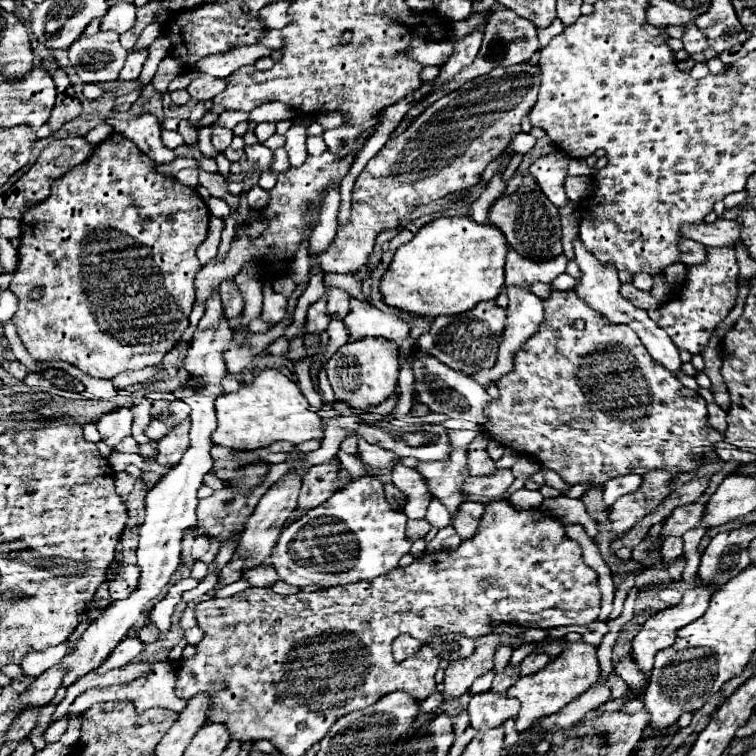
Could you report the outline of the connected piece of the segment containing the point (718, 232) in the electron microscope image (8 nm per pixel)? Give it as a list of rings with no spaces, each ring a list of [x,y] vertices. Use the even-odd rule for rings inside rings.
[[[718,219],[712,225],[700,223],[700,225],[688,225],[684,229],[684,237],[698,241],[706,247],[726,247],[726,245],[736,245],[740,241],[742,225],[738,221],[728,221],[728,219]]]

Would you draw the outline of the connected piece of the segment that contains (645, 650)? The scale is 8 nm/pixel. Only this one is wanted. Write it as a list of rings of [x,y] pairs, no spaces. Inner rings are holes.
[[[698,583],[696,587],[684,591],[682,601],[680,601],[678,605],[654,613],[654,615],[642,625],[642,631],[640,631],[640,633],[634,637],[634,641],[632,641],[632,653],[634,653],[636,663],[640,665],[640,669],[642,669],[646,675],[648,675],[650,669],[652,669],[654,655],[656,655],[660,649],[666,649],[666,647],[670,647],[670,645],[674,643],[674,635],[676,635],[676,631],[682,629],[684,625],[696,621],[702,613],[706,613],[706,609],[708,609],[708,605],[710,605],[710,599],[712,599],[712,591],[714,591],[714,585]]]

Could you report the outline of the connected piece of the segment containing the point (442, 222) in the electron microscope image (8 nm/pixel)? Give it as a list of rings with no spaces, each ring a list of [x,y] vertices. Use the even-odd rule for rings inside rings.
[[[440,217],[424,225],[410,243],[398,247],[388,271],[382,277],[382,299],[402,311],[410,311],[424,317],[456,315],[472,309],[480,301],[496,299],[504,283],[504,261],[508,253],[508,241],[500,229],[490,223],[476,223],[472,217]]]

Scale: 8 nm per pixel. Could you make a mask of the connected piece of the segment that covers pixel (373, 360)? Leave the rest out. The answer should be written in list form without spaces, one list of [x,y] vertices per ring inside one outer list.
[[[362,337],[358,341],[348,341],[334,353],[326,369],[336,399],[348,403],[348,407],[358,407],[362,411],[366,411],[370,405],[382,403],[392,395],[398,383],[398,371],[400,353],[396,349],[396,343],[384,337]]]

